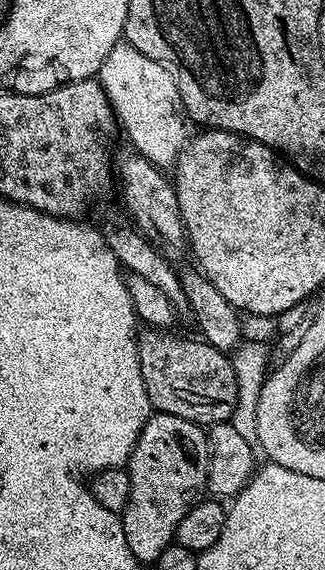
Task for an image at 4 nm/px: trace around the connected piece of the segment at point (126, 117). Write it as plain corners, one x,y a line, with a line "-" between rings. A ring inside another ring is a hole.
121,39
113,51
105,55
97,80
111,101
116,122
131,140
130,148
154,165
174,166
189,140
189,118
171,72
161,63
149,59
149,55
141,55
141,51
137,51
137,47
130,45
126,39

